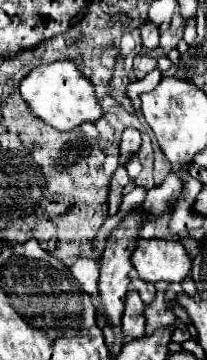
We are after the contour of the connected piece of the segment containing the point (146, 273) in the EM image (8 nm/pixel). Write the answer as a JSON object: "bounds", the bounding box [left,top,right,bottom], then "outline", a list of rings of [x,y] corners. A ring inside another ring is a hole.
{"bounds":[131,239,191,281],"outline":[[[139,239],[131,263],[143,281],[183,281],[191,259],[183,245],[173,239]]]}

